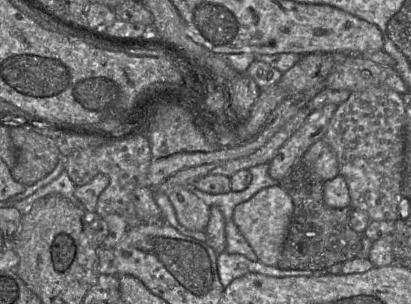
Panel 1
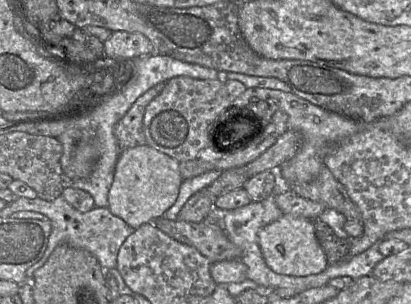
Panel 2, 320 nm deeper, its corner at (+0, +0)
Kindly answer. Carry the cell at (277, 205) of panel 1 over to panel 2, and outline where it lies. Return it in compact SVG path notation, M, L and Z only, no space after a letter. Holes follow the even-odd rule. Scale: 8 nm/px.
M282 215L263 227L259 233L259 246L267 266L275 273L287 276L319 274L328 267L327 258L315 233L312 220Z

